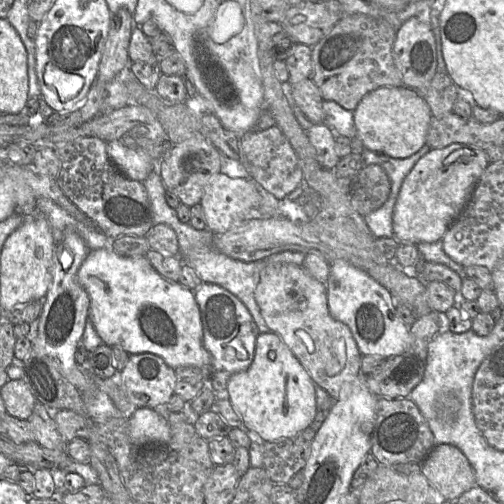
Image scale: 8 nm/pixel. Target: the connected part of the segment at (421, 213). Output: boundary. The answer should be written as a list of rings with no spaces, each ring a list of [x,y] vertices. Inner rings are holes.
[[[453,143],[431,149],[405,177],[393,212],[394,236],[399,242],[441,241],[449,226],[468,203],[489,161],[485,150],[470,144]]]

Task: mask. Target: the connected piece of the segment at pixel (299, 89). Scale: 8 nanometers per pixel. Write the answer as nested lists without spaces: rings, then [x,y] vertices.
[[[311,78],[304,79],[291,86],[291,94],[296,105],[313,124],[324,122],[324,99]]]

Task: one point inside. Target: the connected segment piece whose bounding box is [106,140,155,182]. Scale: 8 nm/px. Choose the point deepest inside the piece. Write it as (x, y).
(135, 165)

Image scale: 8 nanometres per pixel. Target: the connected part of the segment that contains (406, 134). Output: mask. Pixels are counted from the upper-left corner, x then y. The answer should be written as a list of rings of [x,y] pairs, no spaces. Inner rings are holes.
[[[406,86],[377,88],[366,94],[354,110],[357,136],[364,147],[393,158],[407,158],[426,144],[431,117],[422,95]]]

